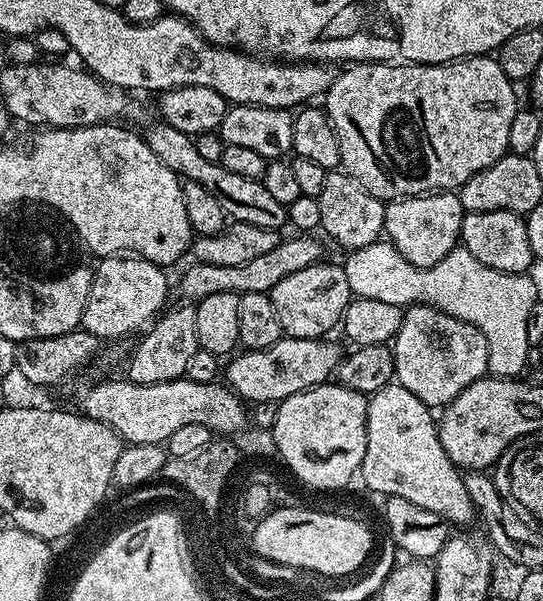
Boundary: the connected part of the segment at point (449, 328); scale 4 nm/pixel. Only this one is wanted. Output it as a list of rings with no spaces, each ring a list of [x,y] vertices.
[[[411,305],[403,312],[403,323],[399,323],[399,331],[391,342],[395,371],[393,376],[396,384],[407,387],[415,399],[419,399],[430,409],[437,411],[450,405],[457,398],[459,391],[471,387],[479,378],[489,373],[487,363],[487,339],[483,339],[483,331],[471,327],[471,323],[463,323],[463,319],[455,319],[443,311],[430,305]]]

